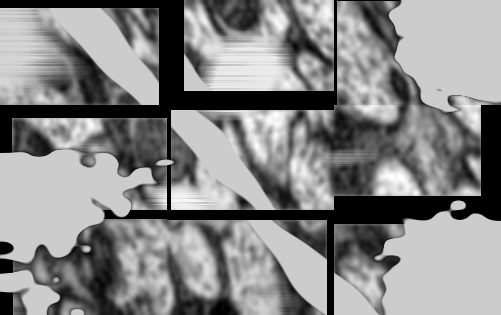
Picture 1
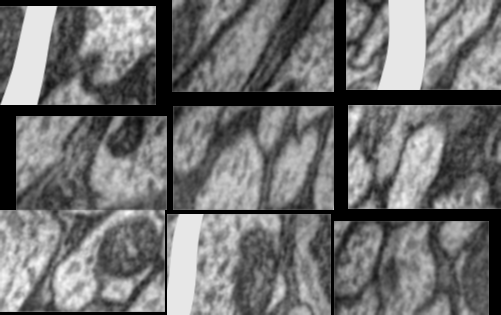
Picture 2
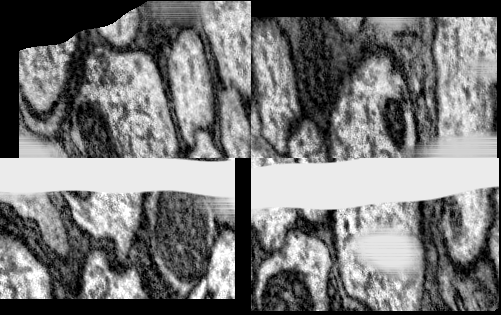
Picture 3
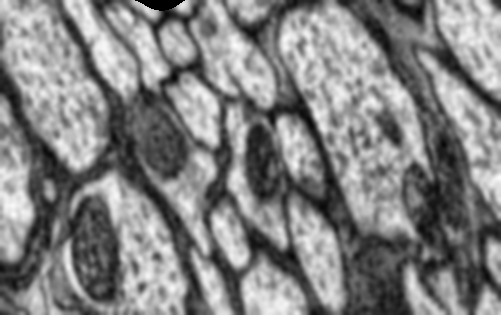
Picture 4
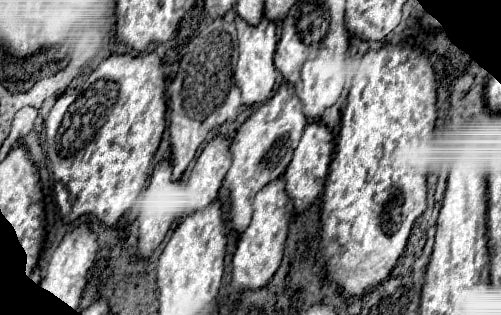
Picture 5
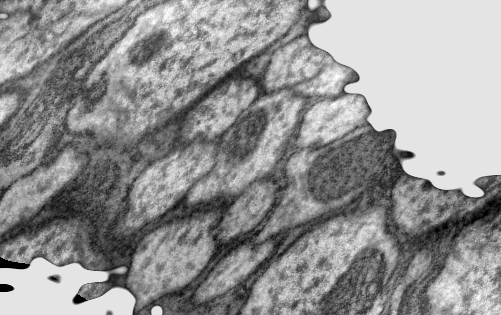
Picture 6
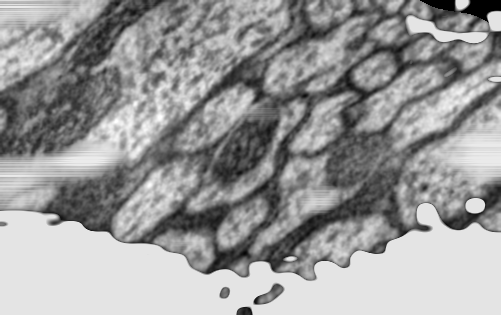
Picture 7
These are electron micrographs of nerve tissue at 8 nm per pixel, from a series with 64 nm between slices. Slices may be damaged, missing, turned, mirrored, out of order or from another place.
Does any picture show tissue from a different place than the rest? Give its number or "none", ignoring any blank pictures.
none

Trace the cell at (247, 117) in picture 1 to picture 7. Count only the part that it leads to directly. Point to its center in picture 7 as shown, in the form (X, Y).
(244, 160)

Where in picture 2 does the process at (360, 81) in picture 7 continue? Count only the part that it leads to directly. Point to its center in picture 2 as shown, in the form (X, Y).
(354, 15)

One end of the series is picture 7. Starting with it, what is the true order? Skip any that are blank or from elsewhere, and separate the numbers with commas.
7, 4, 6, 5, 2, 3, 1

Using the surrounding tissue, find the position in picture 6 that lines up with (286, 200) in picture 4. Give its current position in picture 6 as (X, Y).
(209, 161)

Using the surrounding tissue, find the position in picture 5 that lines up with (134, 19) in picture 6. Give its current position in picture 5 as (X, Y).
(423, 211)

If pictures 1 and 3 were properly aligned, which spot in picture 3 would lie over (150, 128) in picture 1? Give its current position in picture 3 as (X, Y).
(178, 251)

